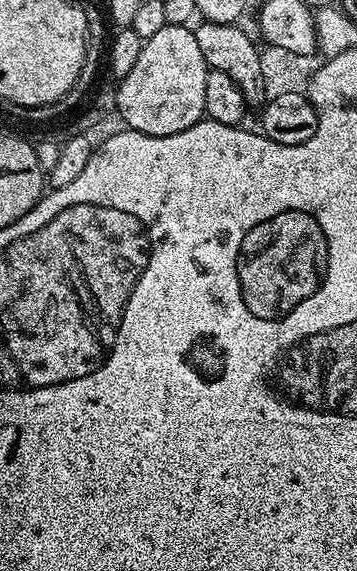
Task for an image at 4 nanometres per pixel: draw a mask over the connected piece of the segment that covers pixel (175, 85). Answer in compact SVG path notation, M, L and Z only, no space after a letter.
M165 24L159 34L142 43L139 59L131 74L120 77L116 85L116 111L134 132L148 136L174 136L195 126L205 116L203 98L207 95L209 64L195 42L193 28Z

